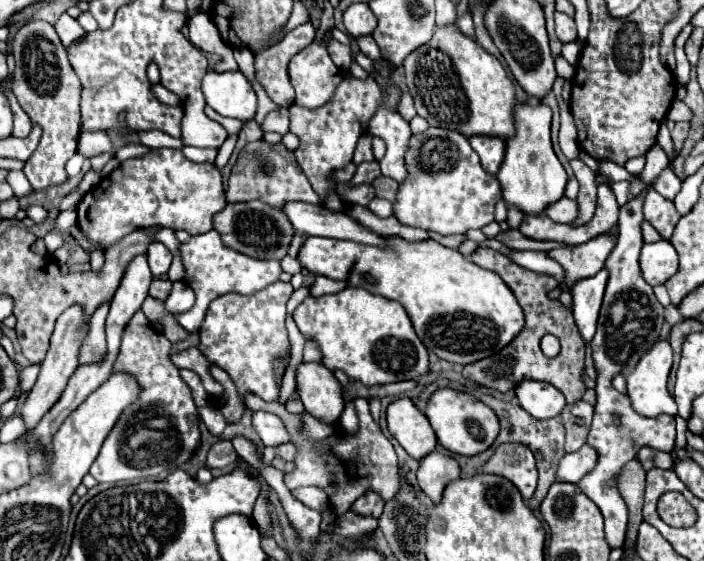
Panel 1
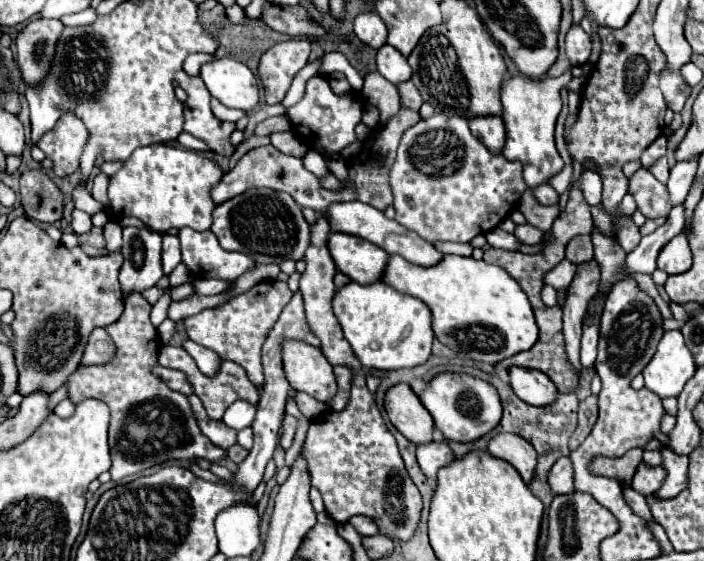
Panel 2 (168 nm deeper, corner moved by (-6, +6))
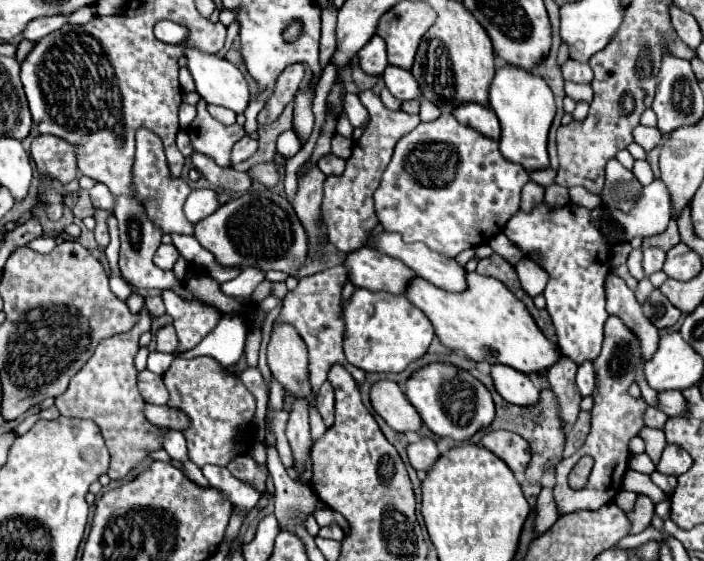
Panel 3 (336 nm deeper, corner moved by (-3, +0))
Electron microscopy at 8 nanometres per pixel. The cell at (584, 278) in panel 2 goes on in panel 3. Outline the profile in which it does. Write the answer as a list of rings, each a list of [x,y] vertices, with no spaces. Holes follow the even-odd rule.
[[[561,357],[557,367],[553,365],[553,369],[547,371],[549,389],[553,391],[553,395],[559,403],[559,419],[563,421],[563,427],[573,425],[579,415],[581,395],[575,385],[575,373],[577,373],[577,367],[573,361],[569,363],[567,357]]]

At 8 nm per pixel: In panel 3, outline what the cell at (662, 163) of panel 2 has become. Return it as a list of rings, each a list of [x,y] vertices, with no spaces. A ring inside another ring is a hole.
[[[635,161],[631,173],[635,175],[635,179],[641,183],[641,185],[649,185],[653,181],[653,173],[651,173],[651,167],[647,161]]]

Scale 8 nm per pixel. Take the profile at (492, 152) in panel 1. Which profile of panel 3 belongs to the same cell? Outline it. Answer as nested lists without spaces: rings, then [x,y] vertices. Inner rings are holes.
[[[463,103],[463,107],[455,107],[453,117],[483,135],[491,139],[499,139],[501,129],[499,129],[499,119],[495,119],[495,113],[489,107],[483,107],[481,103]]]

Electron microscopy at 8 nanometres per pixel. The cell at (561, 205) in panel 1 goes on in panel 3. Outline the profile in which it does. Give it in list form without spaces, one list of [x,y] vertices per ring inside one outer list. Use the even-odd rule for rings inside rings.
[[[533,181],[525,183],[525,187],[521,191],[521,209],[523,211],[531,211],[541,201],[543,201],[543,187],[533,183]]]

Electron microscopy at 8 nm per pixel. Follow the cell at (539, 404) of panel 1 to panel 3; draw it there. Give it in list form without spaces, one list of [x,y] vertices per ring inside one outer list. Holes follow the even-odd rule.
[[[493,365],[491,379],[497,393],[513,405],[533,405],[539,401],[539,389],[531,383],[529,375],[515,371],[513,367]]]

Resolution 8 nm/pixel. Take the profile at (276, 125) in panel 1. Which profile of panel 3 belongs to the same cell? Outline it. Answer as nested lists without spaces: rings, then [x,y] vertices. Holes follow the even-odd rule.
[[[245,135],[243,139],[239,139],[239,141],[235,143],[235,147],[233,147],[233,151],[231,151],[231,165],[249,159],[255,151],[257,151],[257,141]]]

